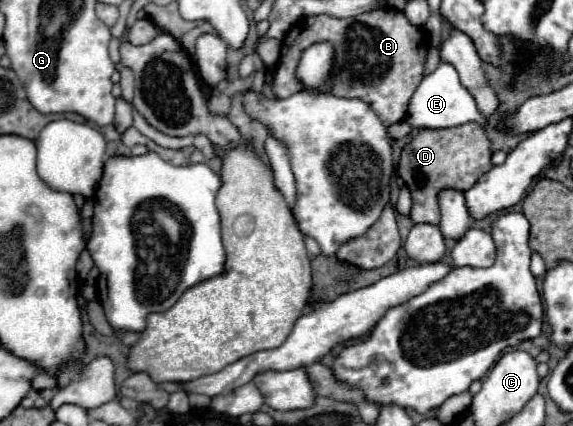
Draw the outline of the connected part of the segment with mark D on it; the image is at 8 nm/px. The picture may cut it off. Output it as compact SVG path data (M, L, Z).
M464 123L448 129L418 129L410 135L410 141L402 147L398 161L398 175L410 189L412 223L440 223L440 207L438 195L444 189L464 191L470 189L480 175L484 175L492 163L492 147L490 139L482 125Z

